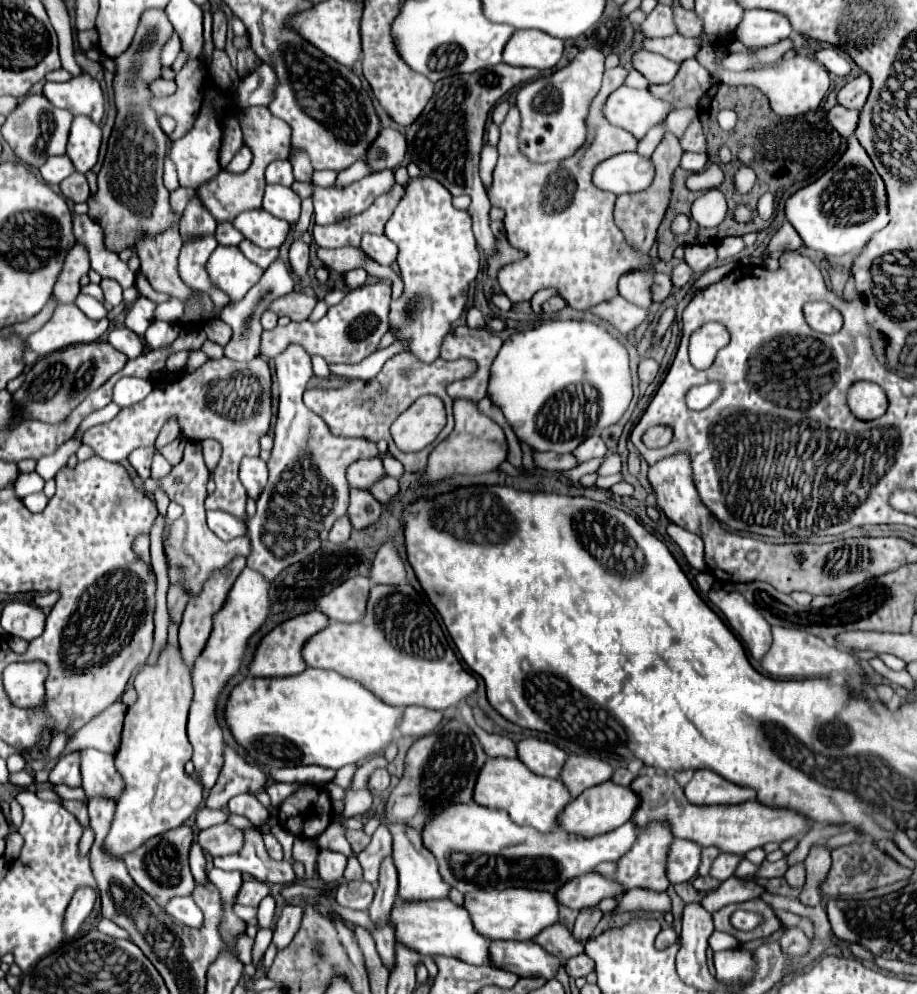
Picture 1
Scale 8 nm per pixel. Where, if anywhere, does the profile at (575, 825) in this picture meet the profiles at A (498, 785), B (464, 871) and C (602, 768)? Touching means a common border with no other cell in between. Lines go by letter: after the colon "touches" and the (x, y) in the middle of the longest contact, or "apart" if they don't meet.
A: touches (562, 812)
B: touches (592, 836)
C: touches (591, 787)

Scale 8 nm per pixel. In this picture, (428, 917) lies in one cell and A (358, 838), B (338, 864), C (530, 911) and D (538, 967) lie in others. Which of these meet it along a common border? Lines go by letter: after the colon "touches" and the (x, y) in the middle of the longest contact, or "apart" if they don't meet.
A: apart
B: apart
C: touches (474, 925)
D: touches (488, 954)

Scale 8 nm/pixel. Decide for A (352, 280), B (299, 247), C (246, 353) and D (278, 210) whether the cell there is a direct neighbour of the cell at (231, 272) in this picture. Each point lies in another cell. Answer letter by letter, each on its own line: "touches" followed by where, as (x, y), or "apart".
A: apart
B: apart
C: touches (249, 290)
D: apart

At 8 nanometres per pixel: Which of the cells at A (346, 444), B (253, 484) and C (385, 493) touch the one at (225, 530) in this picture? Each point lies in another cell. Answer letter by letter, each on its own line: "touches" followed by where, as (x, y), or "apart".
A: touches (245, 527)
B: apart
C: apart

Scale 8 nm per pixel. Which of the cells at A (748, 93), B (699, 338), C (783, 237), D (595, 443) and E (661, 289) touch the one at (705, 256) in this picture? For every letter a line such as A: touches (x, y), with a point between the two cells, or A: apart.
A: touches (699, 243)
B: apart
C: apart
D: apart
E: apart

